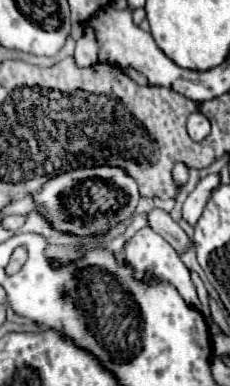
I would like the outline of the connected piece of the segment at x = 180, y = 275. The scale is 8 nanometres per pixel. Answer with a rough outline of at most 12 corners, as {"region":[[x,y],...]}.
{"region":[[149,226],[123,252],[133,278],[171,284],[199,310],[189,268]]}

